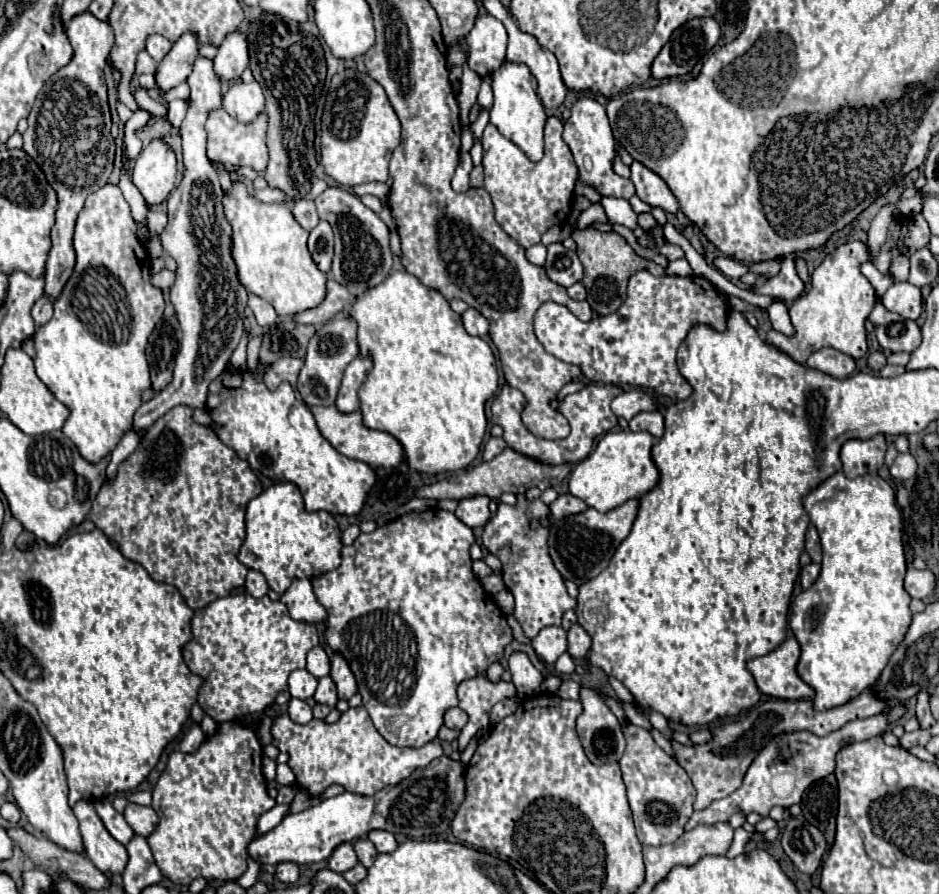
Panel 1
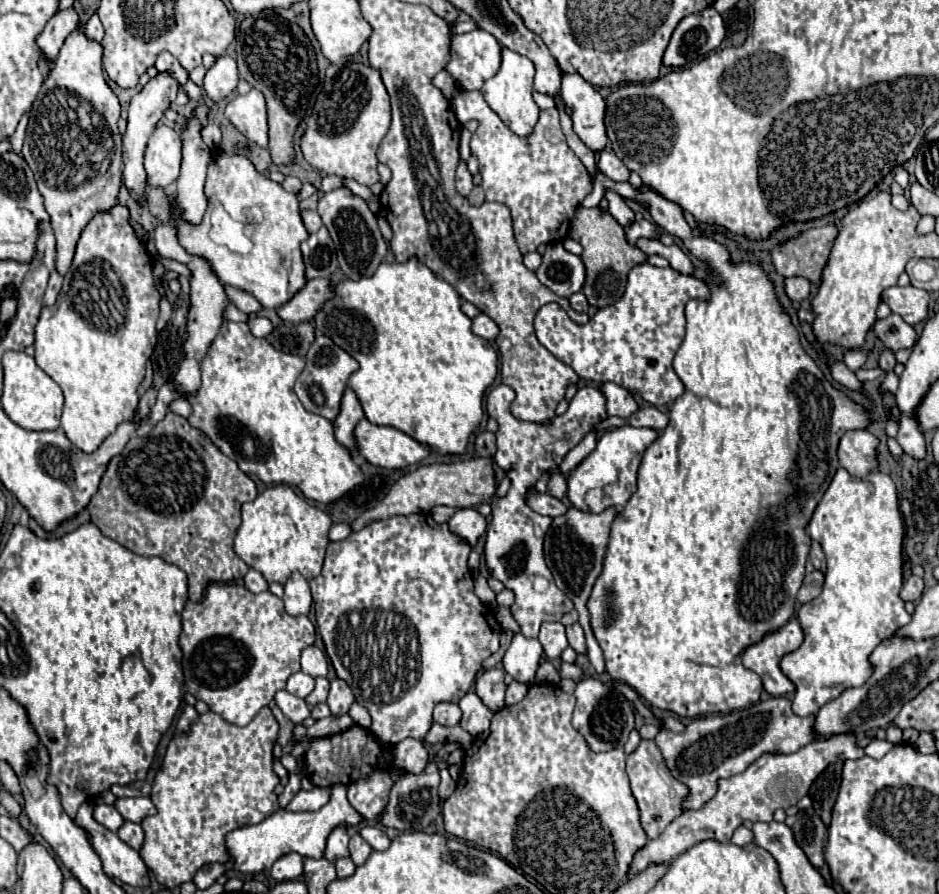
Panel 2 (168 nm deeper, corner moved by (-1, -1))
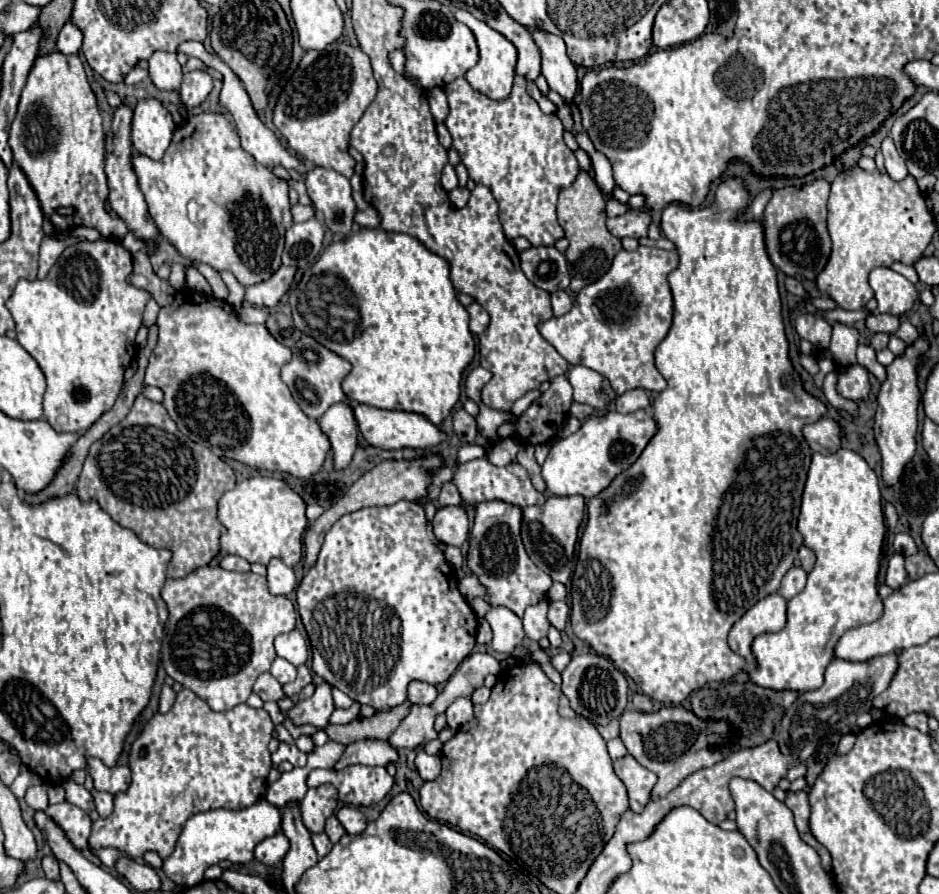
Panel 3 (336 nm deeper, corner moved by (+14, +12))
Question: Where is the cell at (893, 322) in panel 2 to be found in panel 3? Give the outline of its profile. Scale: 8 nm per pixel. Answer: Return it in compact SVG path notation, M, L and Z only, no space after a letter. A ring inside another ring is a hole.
M870 314L866 318L866 328L870 330L870 334L876 334L876 332L886 332L886 334L894 334L900 326L900 318L898 316L892 316L892 314Z

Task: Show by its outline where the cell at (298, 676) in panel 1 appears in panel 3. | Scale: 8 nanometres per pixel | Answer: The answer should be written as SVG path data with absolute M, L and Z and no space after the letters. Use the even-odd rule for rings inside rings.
M276 658L272 662L272 668L270 668L270 674L280 682L280 684L286 684L286 682L292 682L296 678L296 668L284 660L284 658Z

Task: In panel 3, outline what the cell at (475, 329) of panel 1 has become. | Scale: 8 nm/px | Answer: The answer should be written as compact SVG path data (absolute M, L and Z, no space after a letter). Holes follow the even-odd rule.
M472 302L466 310L470 314L470 332L472 334L484 332L486 326L488 326L488 312L478 302Z

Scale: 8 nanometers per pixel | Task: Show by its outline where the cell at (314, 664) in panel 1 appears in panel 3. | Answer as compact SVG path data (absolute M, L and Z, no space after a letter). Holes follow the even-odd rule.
M292 630L288 634L280 634L274 644L276 644L278 656L286 658L294 666L302 666L308 658L308 644L298 630Z

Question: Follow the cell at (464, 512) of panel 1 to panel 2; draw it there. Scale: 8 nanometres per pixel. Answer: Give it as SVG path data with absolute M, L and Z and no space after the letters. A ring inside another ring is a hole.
M459 509L449 521L451 533L461 537L471 547L475 547L477 539L485 533L485 527L487 521L477 509Z

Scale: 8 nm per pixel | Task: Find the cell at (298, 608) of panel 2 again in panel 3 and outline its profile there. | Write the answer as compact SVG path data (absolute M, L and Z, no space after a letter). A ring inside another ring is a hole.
M272 558L268 564L268 588L270 588L270 594L288 596L296 588L294 570L286 566L282 560Z

